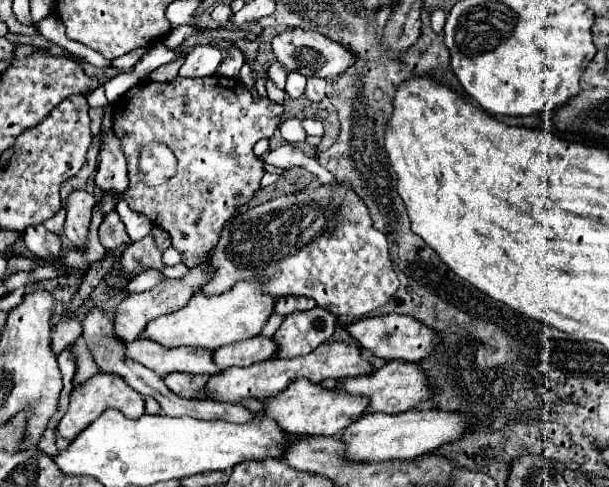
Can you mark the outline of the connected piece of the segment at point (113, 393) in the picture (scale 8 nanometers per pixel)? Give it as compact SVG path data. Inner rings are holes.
M97 373L77 393L75 391L71 393L69 409L63 415L63 419L59 421L57 429L59 429L59 433L63 437L67 437L71 441L73 437L77 437L83 431L83 427L87 427L91 421L95 421L107 407L113 407L113 409L123 411L129 419L139 419L145 413L143 397L133 387L129 387L125 379L119 379L119 375L111 375L111 373Z

